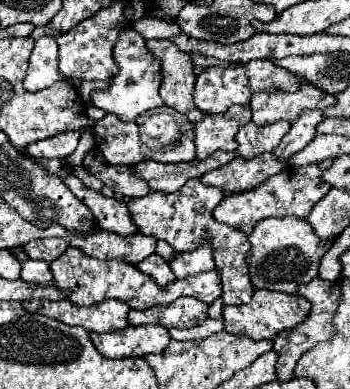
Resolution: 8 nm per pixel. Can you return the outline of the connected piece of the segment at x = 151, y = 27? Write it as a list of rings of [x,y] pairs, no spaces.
[[[142,18],[138,22],[132,24],[132,28],[138,30],[138,34],[142,34],[146,40],[148,38],[174,38],[176,34],[180,34],[180,26],[176,22],[160,22],[154,18]]]

